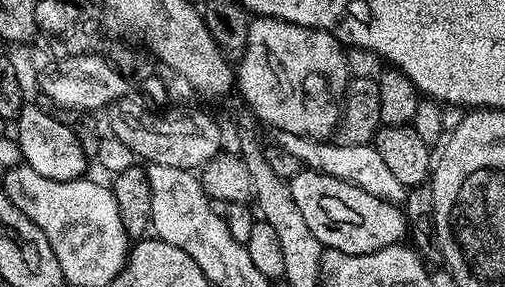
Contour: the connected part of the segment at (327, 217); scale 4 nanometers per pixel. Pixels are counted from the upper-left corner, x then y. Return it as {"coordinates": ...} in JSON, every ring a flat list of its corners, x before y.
{"coordinates":[[300,169,289,186,297,209,301,209,301,217,305,217,305,225,309,225,309,233,313,233,324,248,347,251,350,255,368,255,402,244,403,234,408,234,408,219,400,204,373,197,373,193,365,193,365,189,349,181,324,175,322,171]]}

